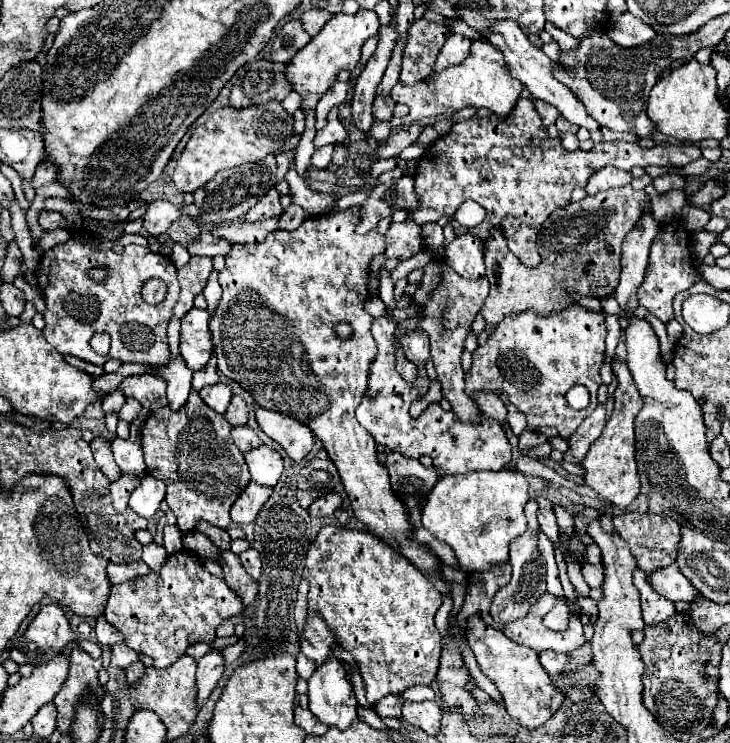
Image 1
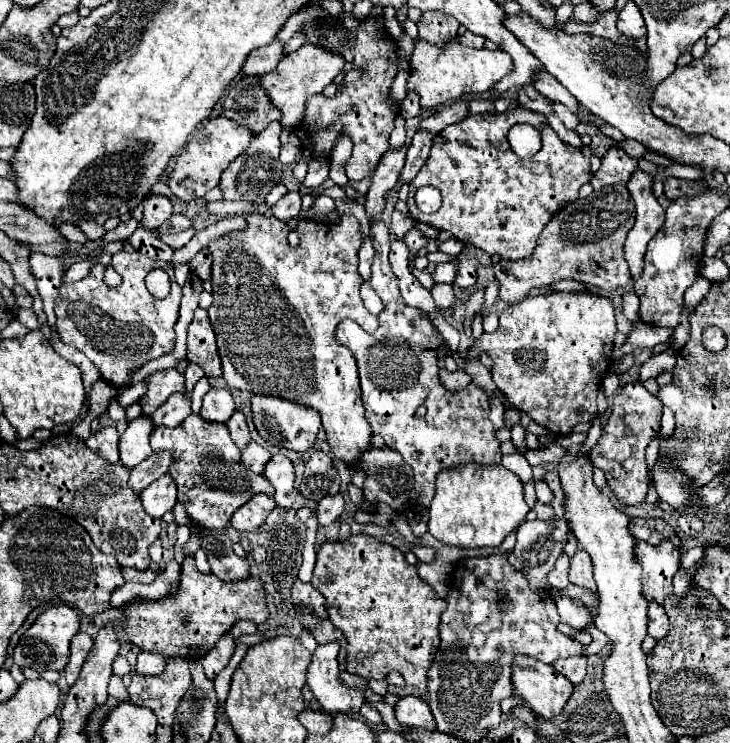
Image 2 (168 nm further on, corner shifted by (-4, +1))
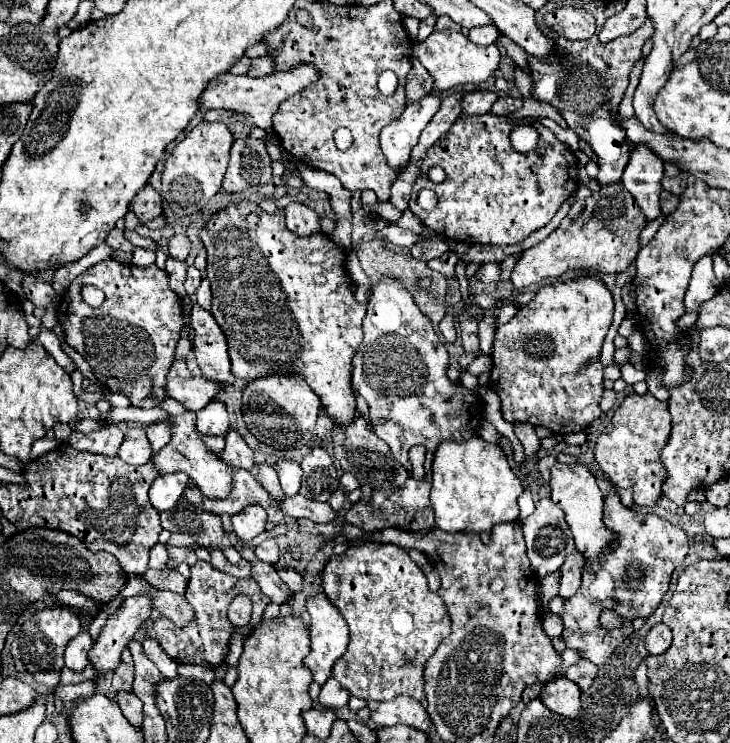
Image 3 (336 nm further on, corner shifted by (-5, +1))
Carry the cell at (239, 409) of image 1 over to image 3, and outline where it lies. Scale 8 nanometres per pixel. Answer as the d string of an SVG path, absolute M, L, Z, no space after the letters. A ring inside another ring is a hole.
M229 431L225 435L225 449L221 451L221 459L231 465L231 467L239 467L239 469L251 469L253 467L253 451L249 449L249 445L243 441L243 437L237 431Z

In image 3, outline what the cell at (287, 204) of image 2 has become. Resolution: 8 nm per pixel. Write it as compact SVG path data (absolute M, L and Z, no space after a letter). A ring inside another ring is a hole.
M289 203L285 207L285 217L287 217L287 227L301 237L311 237L313 233L323 233L319 215L303 203Z

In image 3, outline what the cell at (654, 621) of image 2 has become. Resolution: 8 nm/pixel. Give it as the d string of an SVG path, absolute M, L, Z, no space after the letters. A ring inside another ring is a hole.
M665 623L651 627L651 631L645 637L645 643L647 643L647 651L651 655L665 653L671 647L671 629Z

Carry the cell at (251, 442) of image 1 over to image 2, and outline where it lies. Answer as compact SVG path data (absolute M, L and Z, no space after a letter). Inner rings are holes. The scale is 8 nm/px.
M250 441L244 449L242 449L242 463L252 469L254 473L262 473L264 463L272 457L272 453L268 449L264 449L262 445L258 445L256 441Z

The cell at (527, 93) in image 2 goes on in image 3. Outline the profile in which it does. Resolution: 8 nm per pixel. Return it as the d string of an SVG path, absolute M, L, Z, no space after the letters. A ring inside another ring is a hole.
M501 95L501 97L495 101L491 113L493 113L493 115L509 115L509 113L513 113L513 111L519 111L521 107L523 107L523 99L511 97L511 95Z

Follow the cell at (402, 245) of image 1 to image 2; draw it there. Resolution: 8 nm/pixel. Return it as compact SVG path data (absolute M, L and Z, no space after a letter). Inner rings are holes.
M400 211L392 213L392 233L396 235L396 239L402 241L406 237L406 233L414 227L416 227L416 221L412 219L410 213L400 213Z

